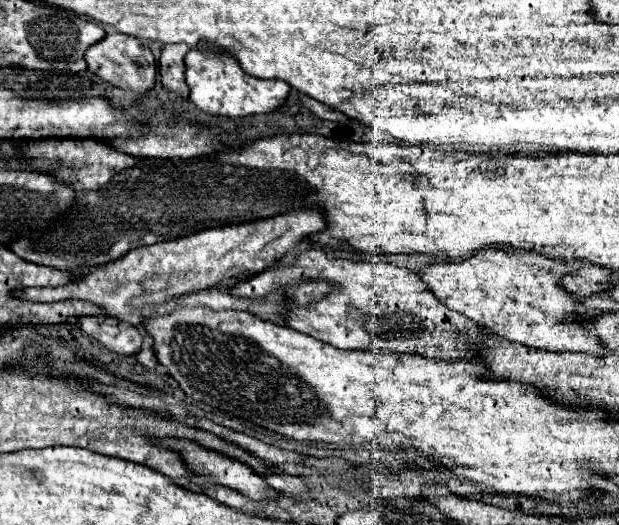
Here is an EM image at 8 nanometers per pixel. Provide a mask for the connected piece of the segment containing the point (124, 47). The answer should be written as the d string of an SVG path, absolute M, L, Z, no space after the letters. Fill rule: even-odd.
M112 32L108 34L108 40L104 40L104 44L92 46L86 52L86 64L88 64L88 70L94 72L98 78L122 90L134 90L138 94L144 94L152 90L156 82L156 62L152 52L144 48L140 40L130 36L120 36L120 32Z

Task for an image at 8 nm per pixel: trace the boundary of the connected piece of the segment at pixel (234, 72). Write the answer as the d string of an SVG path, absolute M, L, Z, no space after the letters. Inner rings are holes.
M190 50L186 54L186 84L190 86L190 102L206 114L244 118L252 114L268 114L280 108L290 92L290 86L278 79L264 80L248 76L234 64L232 56L212 56L212 52Z

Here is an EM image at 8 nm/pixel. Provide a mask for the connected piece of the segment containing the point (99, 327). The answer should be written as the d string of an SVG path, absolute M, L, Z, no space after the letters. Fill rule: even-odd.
M80 318L80 328L84 332L90 330L88 334L92 338L120 356L138 354L142 344L142 334L132 324L118 318Z

